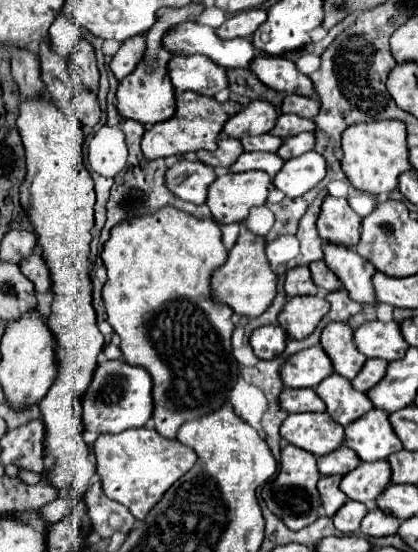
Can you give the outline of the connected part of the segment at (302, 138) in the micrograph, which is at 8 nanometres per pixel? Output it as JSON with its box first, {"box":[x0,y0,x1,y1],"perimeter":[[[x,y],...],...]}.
{"box":[277,132,315,160],"perimeter":[[[303,132],[303,134],[297,134],[297,136],[291,136],[283,142],[283,146],[277,150],[277,154],[283,158],[283,160],[289,160],[289,158],[295,158],[295,156],[301,156],[309,150],[315,148],[315,134],[313,132]]]}

